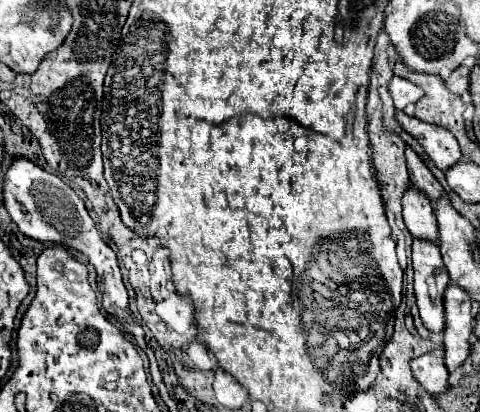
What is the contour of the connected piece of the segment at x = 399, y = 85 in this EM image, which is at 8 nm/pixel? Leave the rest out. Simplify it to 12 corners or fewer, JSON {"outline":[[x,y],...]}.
{"outline":[[391,78],[391,94],[397,110],[423,98],[415,84]]}

